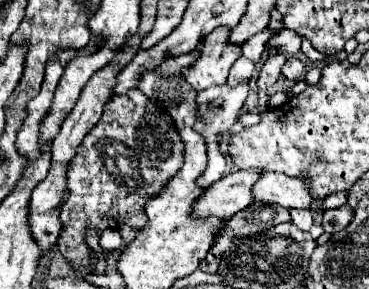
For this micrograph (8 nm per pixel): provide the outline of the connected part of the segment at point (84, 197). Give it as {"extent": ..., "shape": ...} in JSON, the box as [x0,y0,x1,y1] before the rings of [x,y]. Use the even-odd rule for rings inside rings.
{"extent":[56,88,180,270],"shape":[[[136,88],[114,96],[106,104],[100,122],[86,134],[68,170],[70,198],[60,214],[62,232],[56,242],[62,256],[70,264],[80,264],[90,270],[90,248],[84,244],[88,228],[98,228],[98,232],[102,232],[106,228],[146,226],[148,216],[144,206],[152,194],[180,170],[180,158],[180,136],[176,134],[168,112],[148,102]],[[132,152],[134,158],[138,158],[134,160],[136,164],[132,164]]]}

